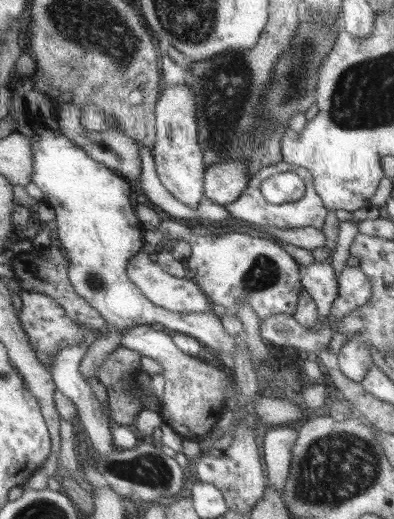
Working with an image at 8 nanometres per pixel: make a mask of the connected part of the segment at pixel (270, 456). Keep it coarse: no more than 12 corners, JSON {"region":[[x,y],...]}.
{"region":[[270,427],[262,439],[270,485],[284,495],[298,431]]}

